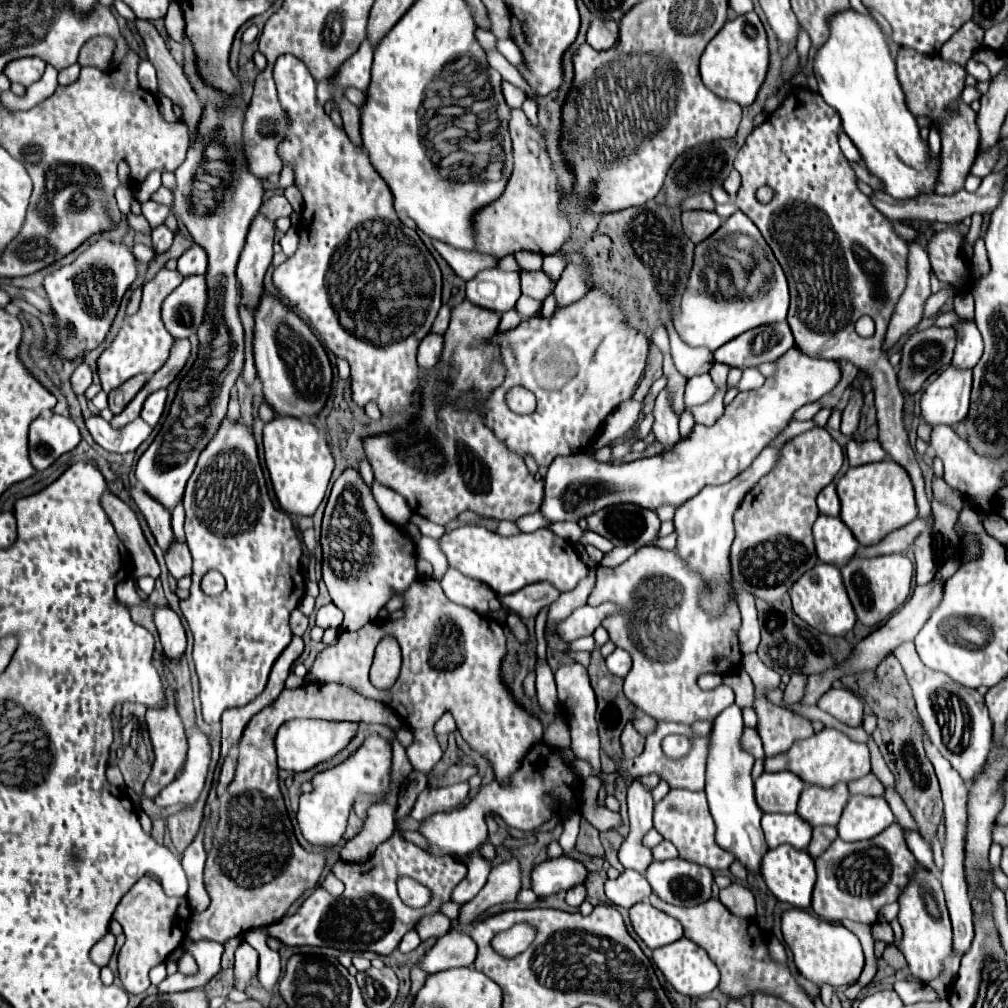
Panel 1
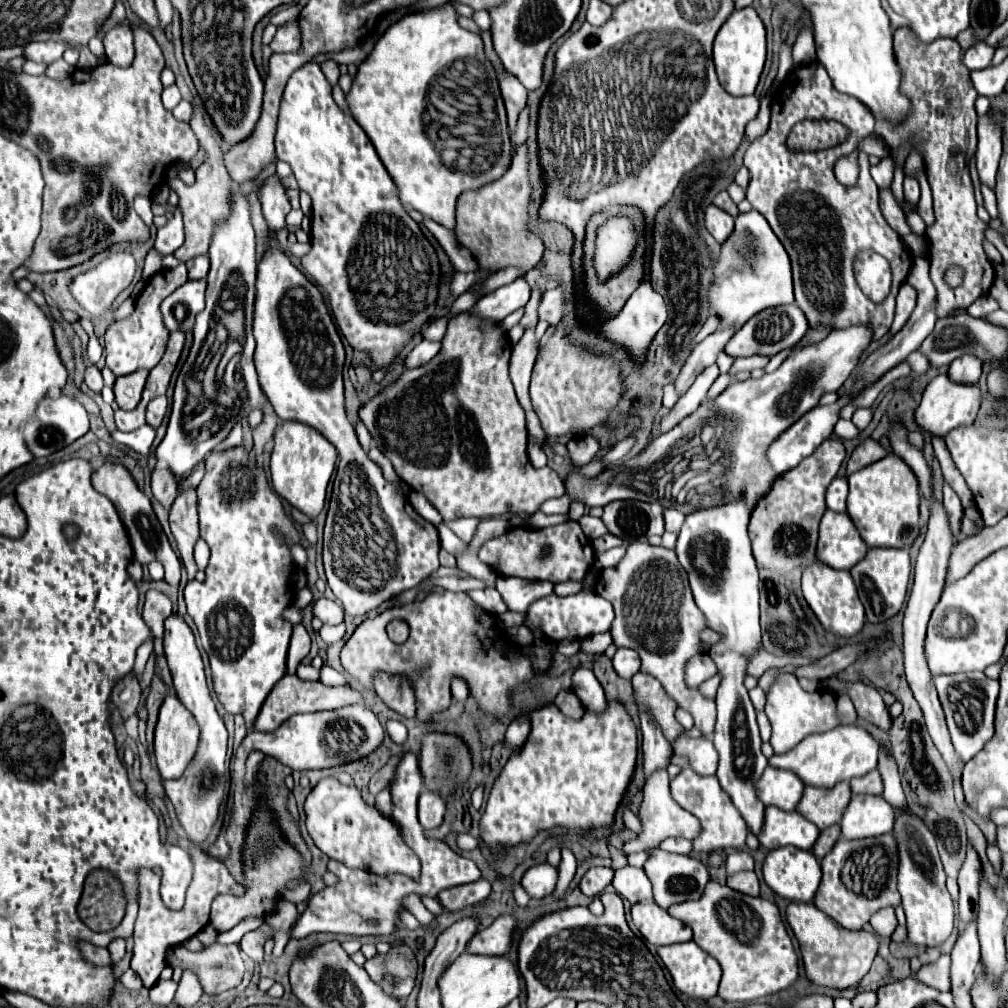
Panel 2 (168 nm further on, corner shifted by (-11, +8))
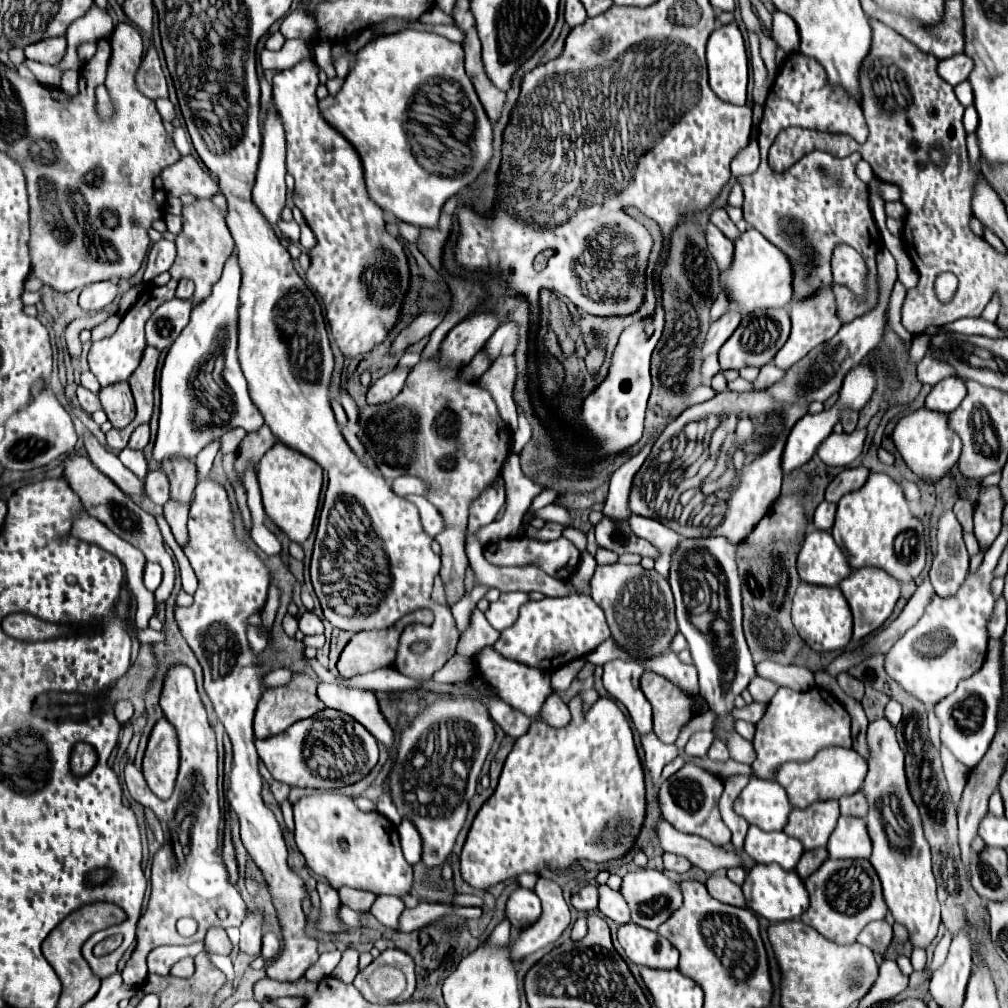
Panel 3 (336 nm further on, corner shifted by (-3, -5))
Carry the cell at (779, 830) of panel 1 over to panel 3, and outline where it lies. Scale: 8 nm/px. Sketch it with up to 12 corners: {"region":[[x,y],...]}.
{"region":[[751,825],[745,851],[757,863],[793,871],[805,849],[783,831]]}

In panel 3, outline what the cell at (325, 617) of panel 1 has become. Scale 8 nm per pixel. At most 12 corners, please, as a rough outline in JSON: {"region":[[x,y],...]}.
{"region":[[315,613],[299,617],[299,631],[305,635],[323,633],[323,623]]}

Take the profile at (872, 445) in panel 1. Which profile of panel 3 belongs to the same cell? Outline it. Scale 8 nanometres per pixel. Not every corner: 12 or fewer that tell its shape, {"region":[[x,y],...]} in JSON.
{"region":[[863,465],[843,469],[829,483],[825,501],[861,489],[869,477]]}

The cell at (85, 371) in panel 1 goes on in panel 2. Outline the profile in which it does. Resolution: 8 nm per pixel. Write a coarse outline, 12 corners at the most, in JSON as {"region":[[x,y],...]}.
{"region":[[87,366],[85,384],[101,392],[103,378],[97,366]]}

